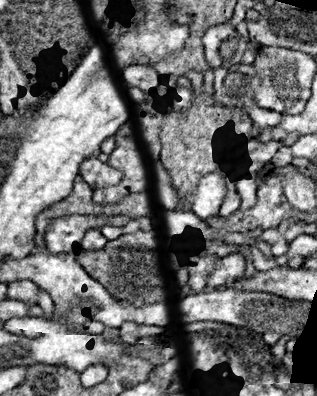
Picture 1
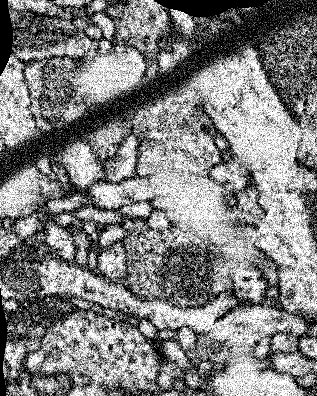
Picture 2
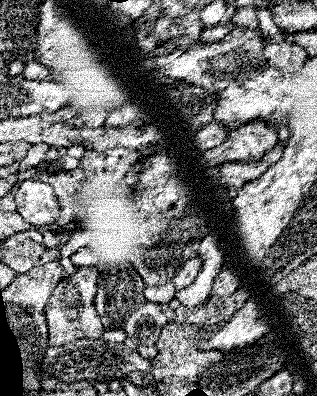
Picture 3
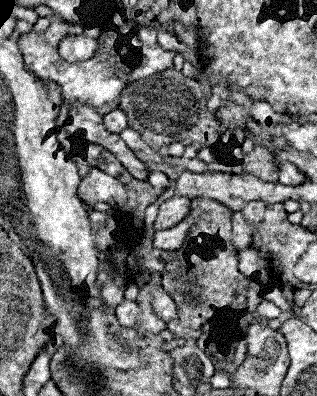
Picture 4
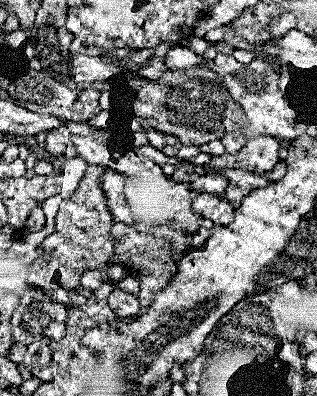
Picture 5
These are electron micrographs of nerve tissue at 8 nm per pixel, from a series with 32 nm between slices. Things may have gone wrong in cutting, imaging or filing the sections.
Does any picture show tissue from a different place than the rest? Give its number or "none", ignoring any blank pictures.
none

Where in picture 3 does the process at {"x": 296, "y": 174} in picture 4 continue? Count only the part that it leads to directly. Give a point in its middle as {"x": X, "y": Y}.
{"x": 94, "y": 114}

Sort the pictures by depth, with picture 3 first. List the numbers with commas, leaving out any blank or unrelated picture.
3, 4, 5, 1, 2

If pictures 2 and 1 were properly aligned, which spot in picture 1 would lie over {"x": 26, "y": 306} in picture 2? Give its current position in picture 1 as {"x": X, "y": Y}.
{"x": 253, "y": 335}

